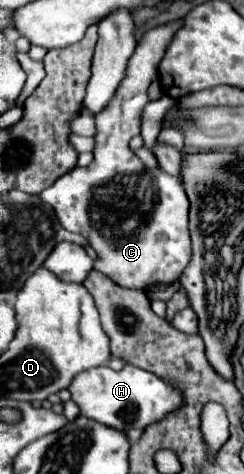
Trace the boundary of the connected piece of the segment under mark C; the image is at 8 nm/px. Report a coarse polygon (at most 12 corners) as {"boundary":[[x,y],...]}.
{"boundary":[[183,19],[147,29],[95,159],[41,193],[129,289],[191,259],[183,183],[129,149]]}

